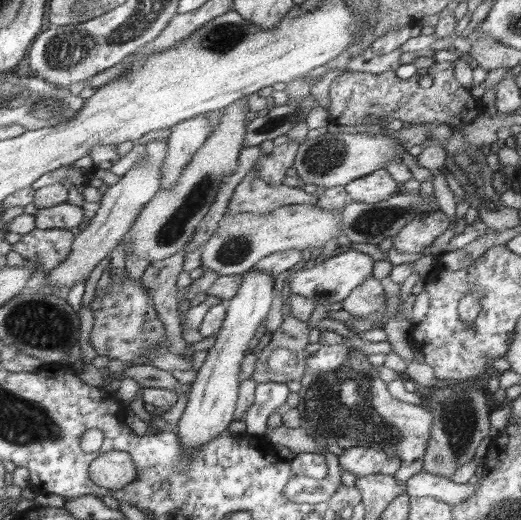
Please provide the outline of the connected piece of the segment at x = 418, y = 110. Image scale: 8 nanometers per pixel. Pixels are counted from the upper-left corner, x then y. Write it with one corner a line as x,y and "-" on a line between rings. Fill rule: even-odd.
437,63
428,69
422,69
410,79
402,80
396,71
386,71
378,75
363,72
345,71
336,77
330,85
330,106
328,122
334,125
366,124
369,117
394,118
412,125
446,124
454,133
471,125
483,113
481,101
472,97
470,90
462,87
452,75
453,63
-
420,73
429,74
434,83
428,89
418,84

